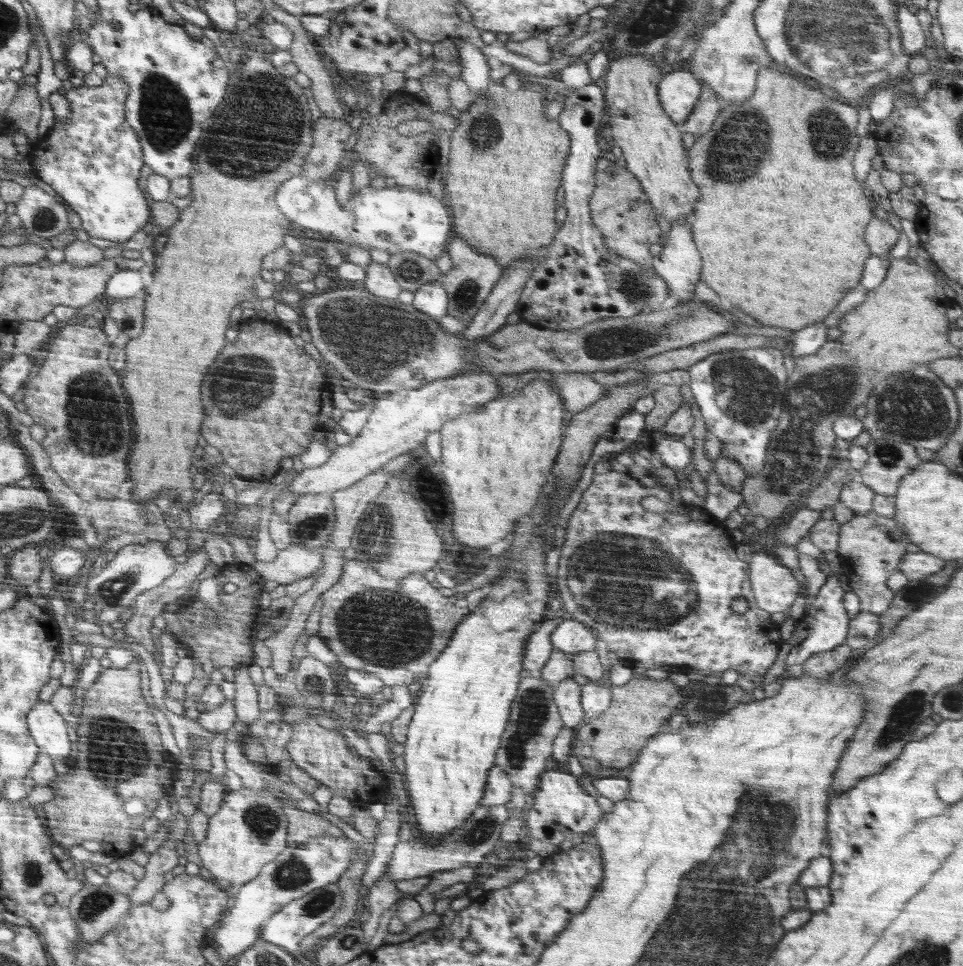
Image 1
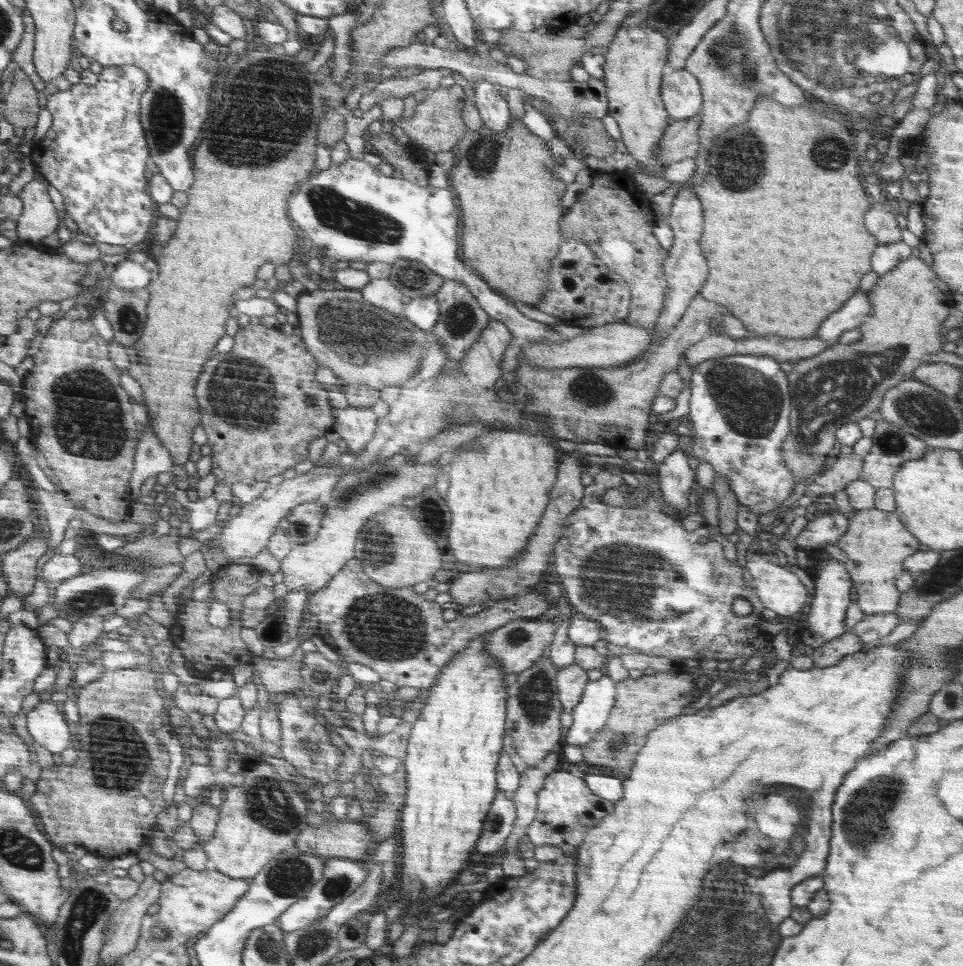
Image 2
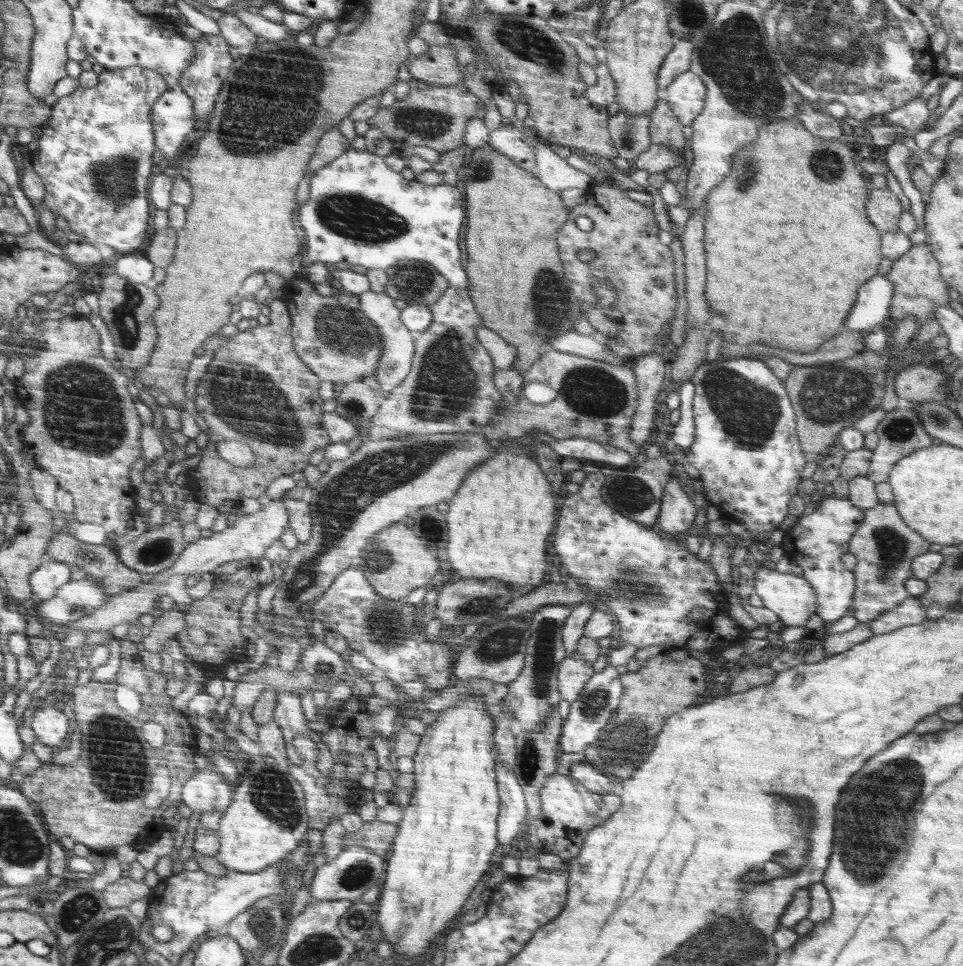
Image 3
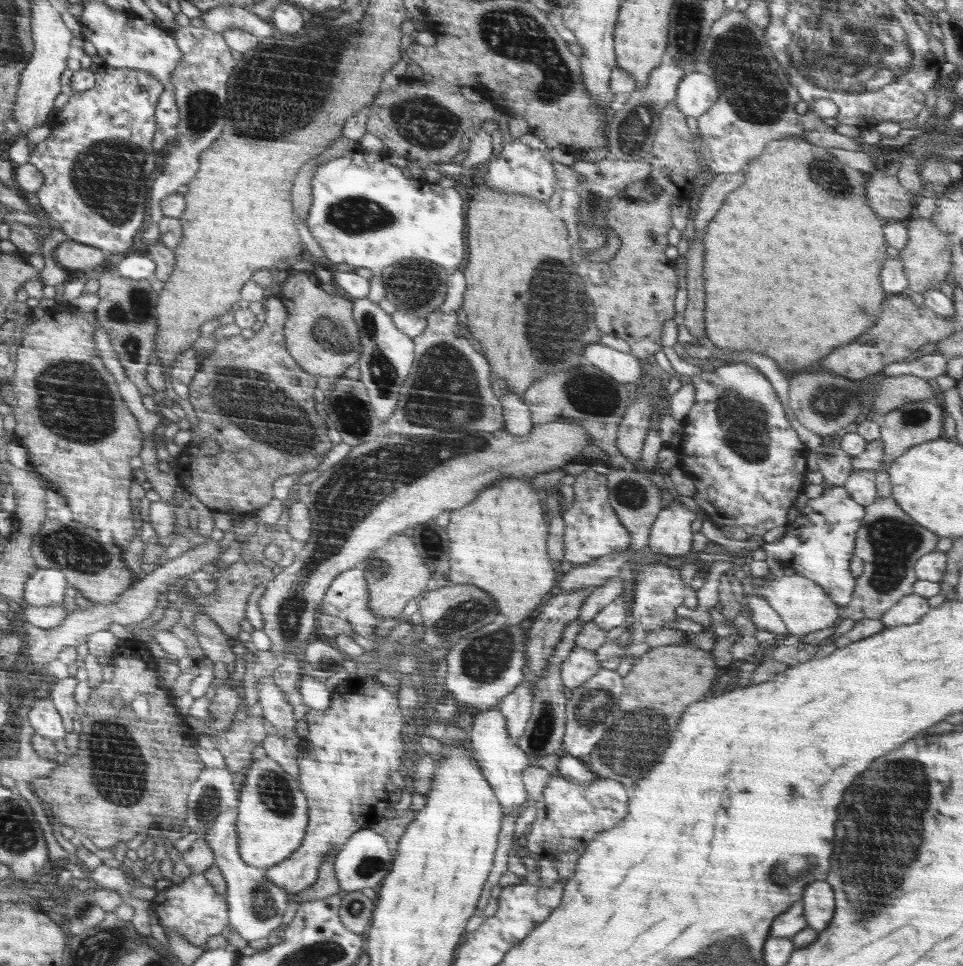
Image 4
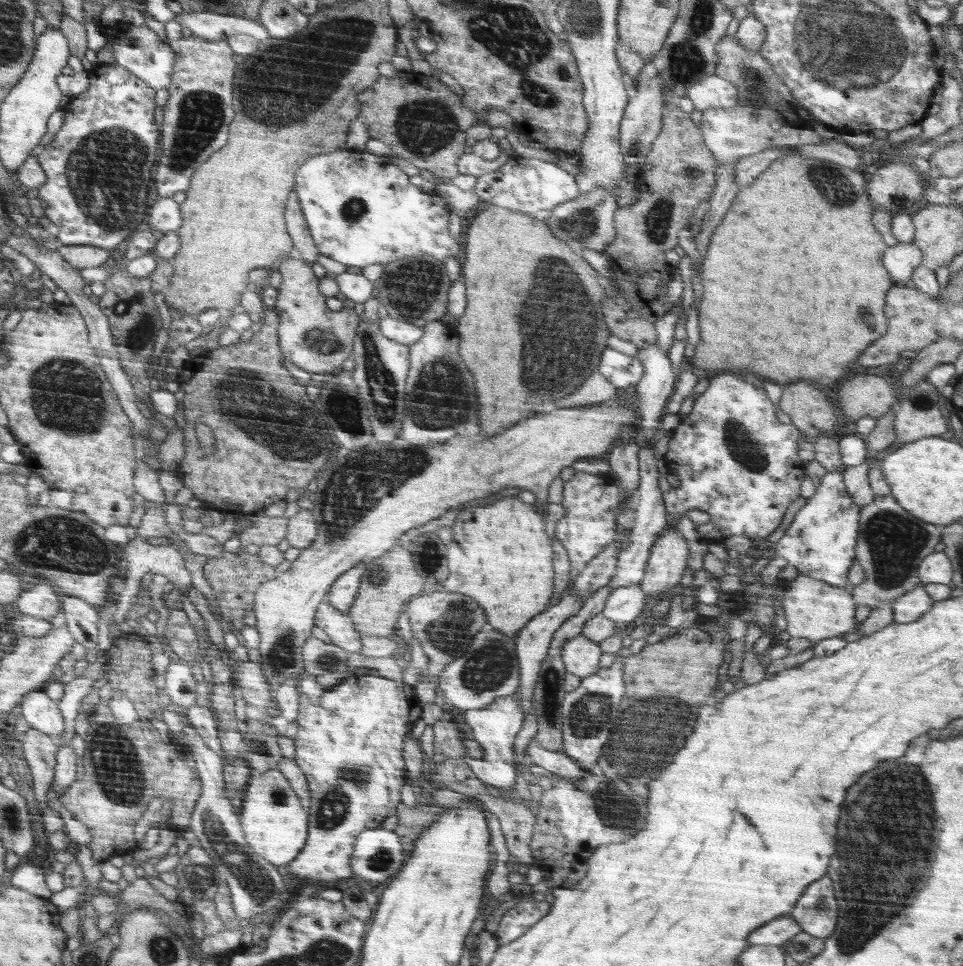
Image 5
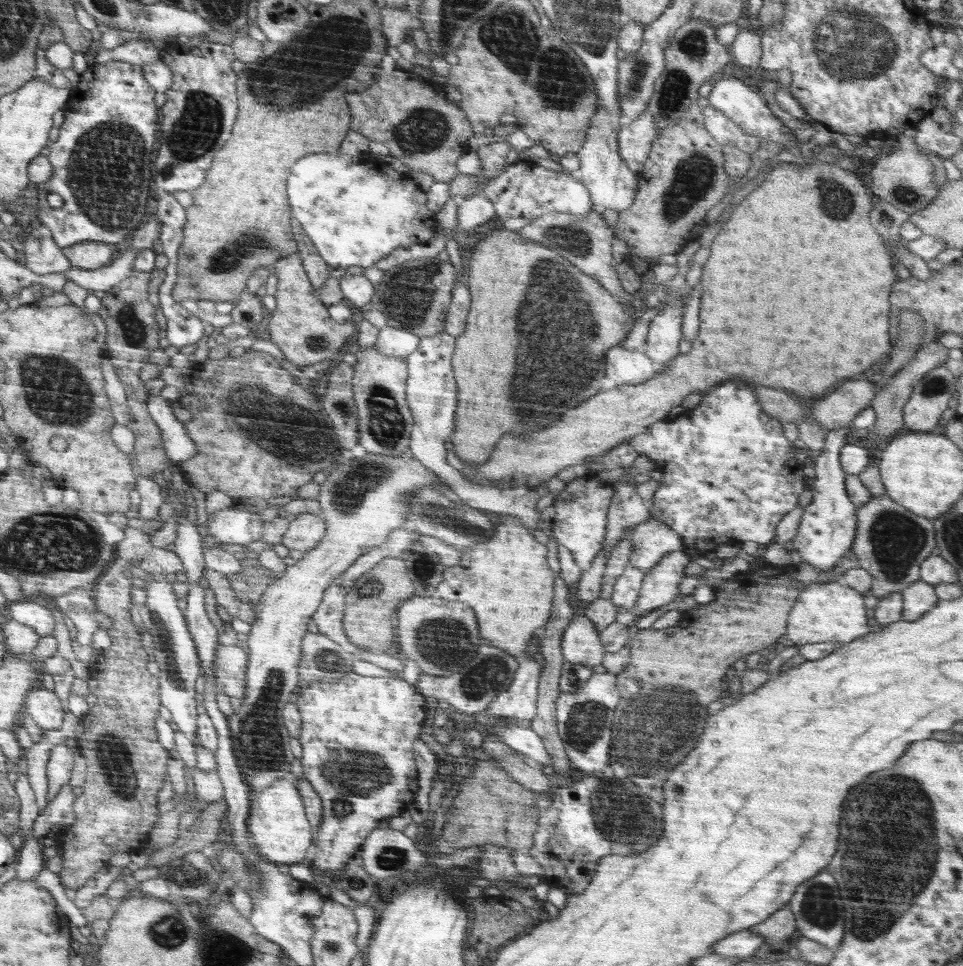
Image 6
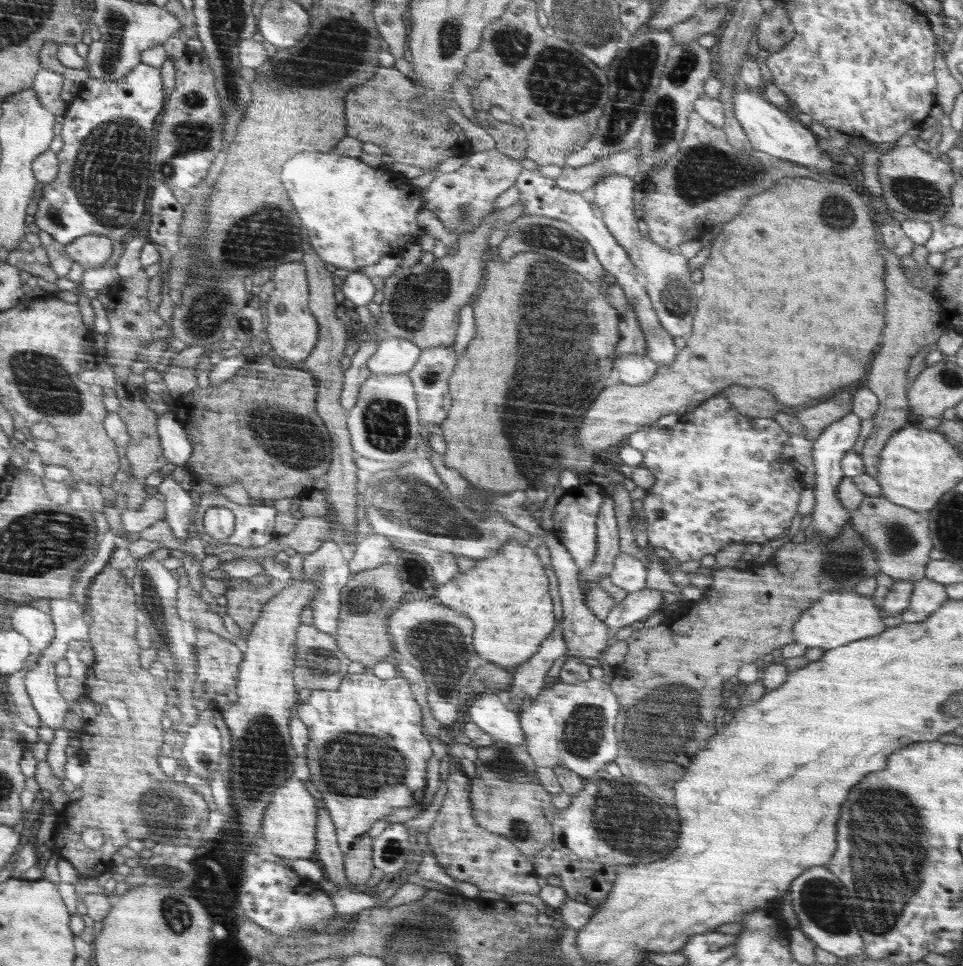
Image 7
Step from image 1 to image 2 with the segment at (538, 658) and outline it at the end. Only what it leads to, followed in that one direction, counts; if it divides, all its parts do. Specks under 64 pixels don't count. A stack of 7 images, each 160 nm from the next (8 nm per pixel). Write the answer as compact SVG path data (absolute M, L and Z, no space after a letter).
M554 614L541 618L516 619L495 631L491 631L483 650L490 652L491 656L495 656L496 661L504 666L504 670L508 670L508 675L520 674L524 670L532 668L534 662L544 655L546 648L552 642L559 622L560 619Z

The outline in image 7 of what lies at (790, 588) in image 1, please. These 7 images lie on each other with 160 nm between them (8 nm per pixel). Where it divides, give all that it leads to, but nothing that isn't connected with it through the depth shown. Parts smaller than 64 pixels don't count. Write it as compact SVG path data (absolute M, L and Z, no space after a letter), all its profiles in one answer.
M832 590L799 616L791 634L798 644L810 648L818 646L827 651L884 632L887 627L882 621L883 616L878 601L872 597L860 595L854 590Z

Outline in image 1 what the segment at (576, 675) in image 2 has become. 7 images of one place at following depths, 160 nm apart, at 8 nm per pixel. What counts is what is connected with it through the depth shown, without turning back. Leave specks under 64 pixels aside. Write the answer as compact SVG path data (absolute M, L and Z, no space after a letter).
M572 677L562 680L555 688L554 700L563 716L564 726L575 730L582 725L581 686L576 680Z

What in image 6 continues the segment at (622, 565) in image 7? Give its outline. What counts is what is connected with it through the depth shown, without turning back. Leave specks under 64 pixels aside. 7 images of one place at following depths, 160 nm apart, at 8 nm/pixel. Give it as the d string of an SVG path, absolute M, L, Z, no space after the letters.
M628 563L624 572L616 579L610 600L616 608L625 608L634 612L633 606L639 597L645 573L637 566Z

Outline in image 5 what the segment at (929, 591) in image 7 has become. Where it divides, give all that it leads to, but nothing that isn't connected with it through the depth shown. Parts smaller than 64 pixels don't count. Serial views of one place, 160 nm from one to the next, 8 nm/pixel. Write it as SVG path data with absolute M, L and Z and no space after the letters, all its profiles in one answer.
M920 583L916 588L899 596L893 604L893 622L906 624L918 620L925 612L928 612L935 600L925 591Z

